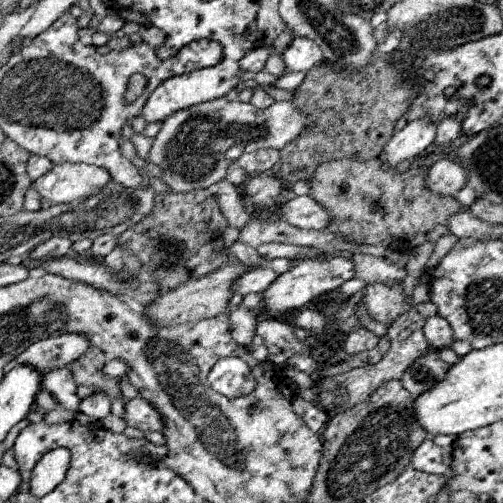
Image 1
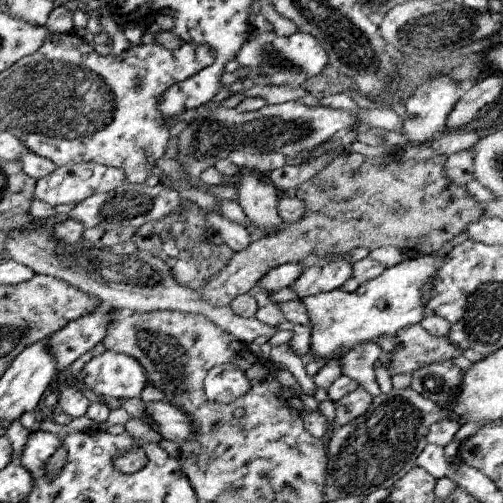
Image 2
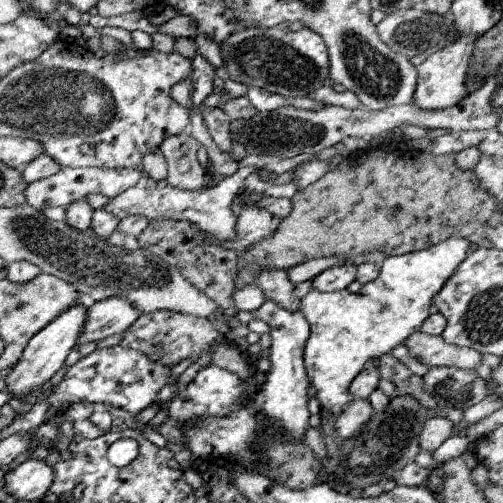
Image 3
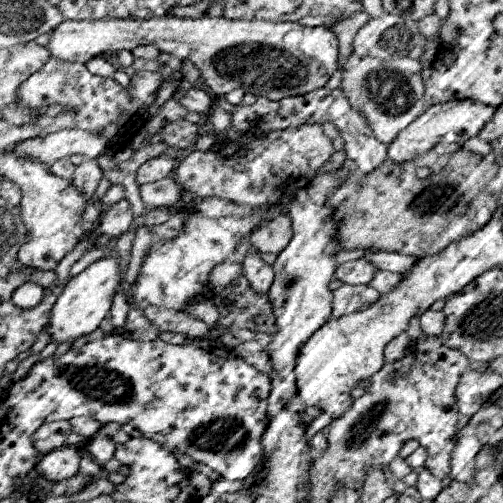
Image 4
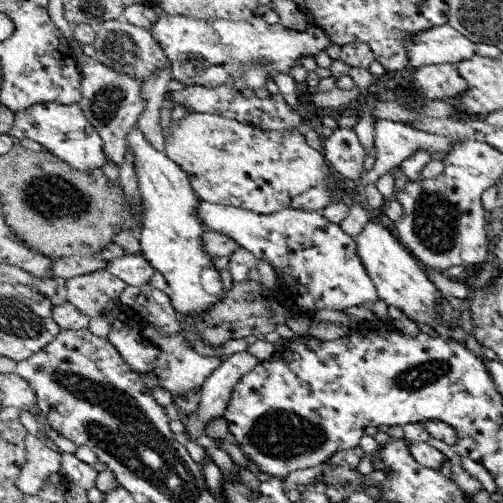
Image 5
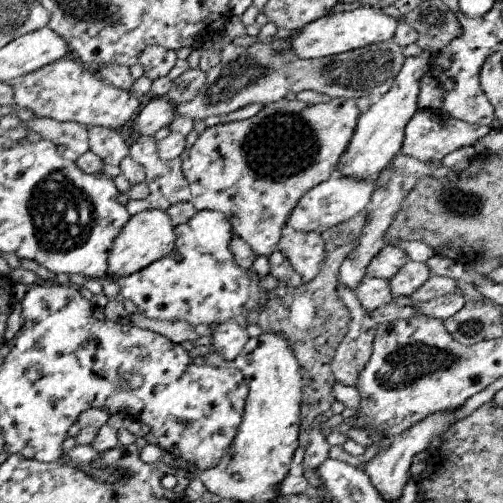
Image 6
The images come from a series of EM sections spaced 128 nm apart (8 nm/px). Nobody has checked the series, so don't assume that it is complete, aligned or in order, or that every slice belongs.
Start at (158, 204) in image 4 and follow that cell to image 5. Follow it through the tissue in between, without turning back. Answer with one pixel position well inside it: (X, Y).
(394, 142)

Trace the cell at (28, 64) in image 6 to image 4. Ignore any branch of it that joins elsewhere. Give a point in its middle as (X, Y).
(275, 61)

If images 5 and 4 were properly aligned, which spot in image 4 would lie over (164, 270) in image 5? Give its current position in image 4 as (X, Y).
(338, 270)

